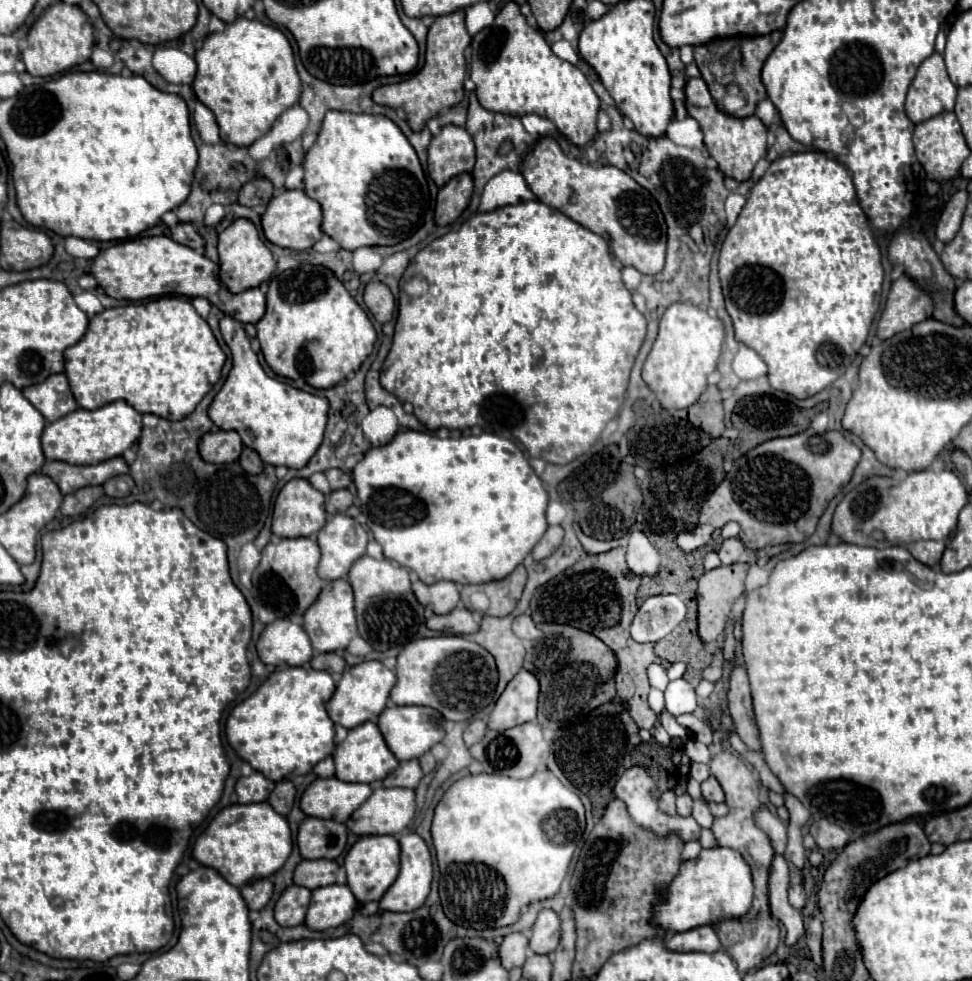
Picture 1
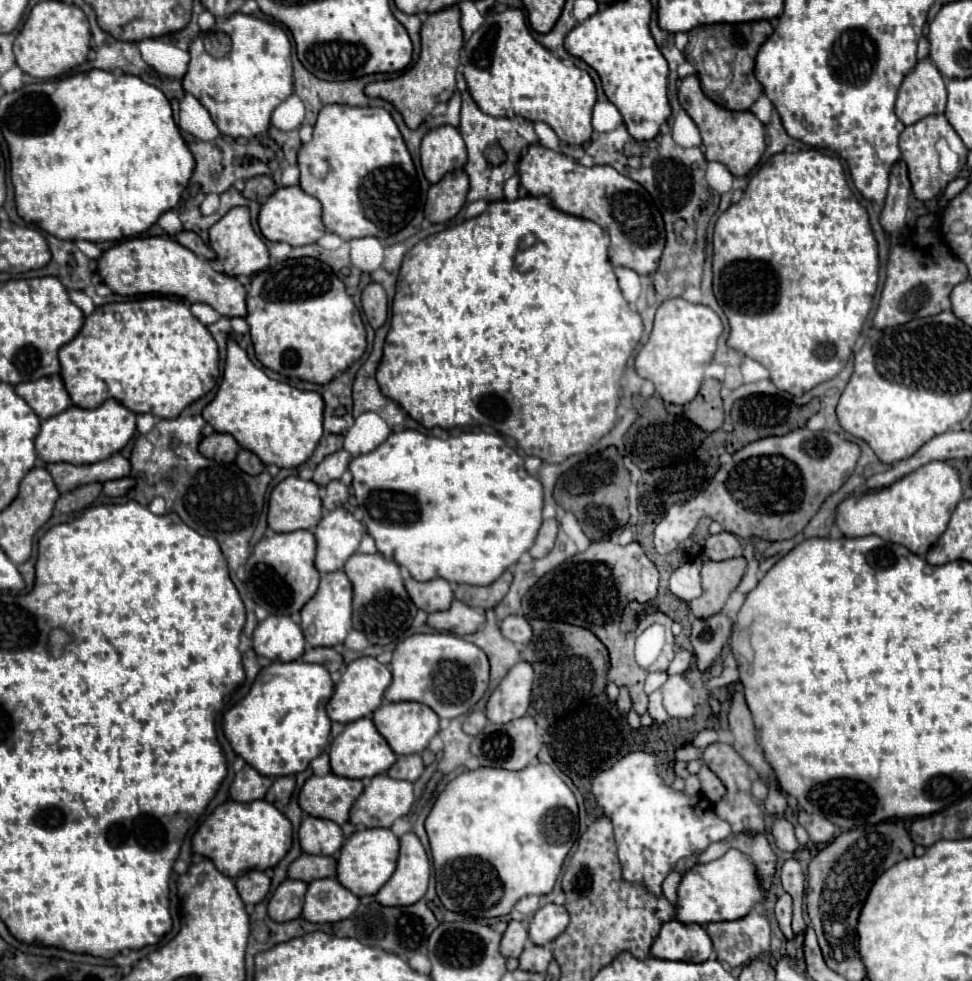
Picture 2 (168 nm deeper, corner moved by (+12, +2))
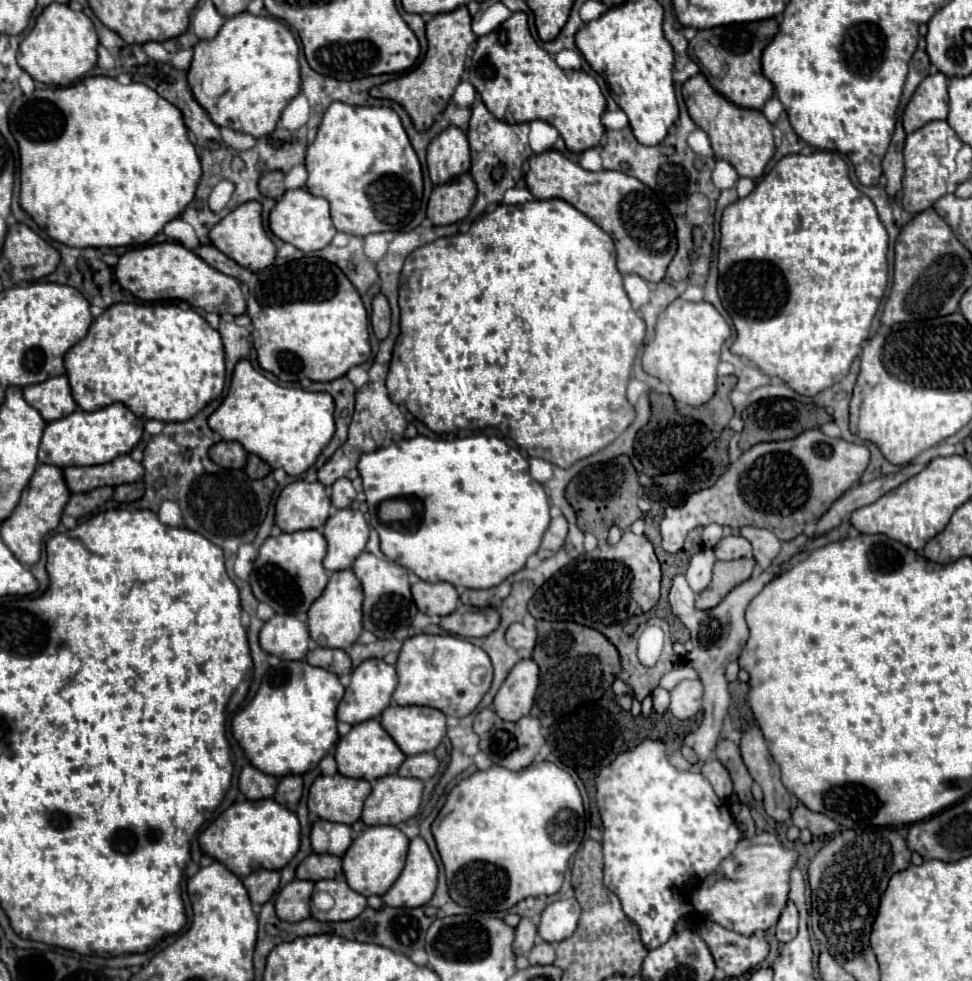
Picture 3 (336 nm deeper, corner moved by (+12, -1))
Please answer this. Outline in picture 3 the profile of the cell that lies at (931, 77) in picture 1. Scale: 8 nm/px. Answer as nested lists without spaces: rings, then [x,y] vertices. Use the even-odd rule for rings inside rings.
[[[932,72],[920,82],[914,96],[904,110],[906,134],[916,132],[932,120],[946,120],[948,116],[948,78],[940,72]]]

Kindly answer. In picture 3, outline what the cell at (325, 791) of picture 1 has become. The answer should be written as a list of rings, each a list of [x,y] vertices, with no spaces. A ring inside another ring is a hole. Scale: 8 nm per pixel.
[[[342,774],[318,776],[308,794],[308,810],[322,820],[354,824],[362,816],[370,782]]]

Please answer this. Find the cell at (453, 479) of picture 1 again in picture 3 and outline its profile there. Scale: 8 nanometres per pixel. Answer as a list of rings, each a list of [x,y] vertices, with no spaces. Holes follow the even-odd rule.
[[[416,436],[412,440],[396,440],[390,446],[382,446],[374,452],[362,454],[358,462],[360,476],[364,480],[366,504],[372,528],[380,534],[380,550],[384,556],[412,572],[426,582],[450,582],[464,588],[492,588],[504,582],[508,576],[524,568],[526,560],[538,552],[540,540],[550,524],[550,504],[542,484],[534,482],[528,472],[528,460],[510,448],[498,436],[468,436],[454,442],[432,440]],[[410,498],[422,502],[422,508],[414,510],[414,518],[406,526],[382,524],[378,508],[382,500]]]

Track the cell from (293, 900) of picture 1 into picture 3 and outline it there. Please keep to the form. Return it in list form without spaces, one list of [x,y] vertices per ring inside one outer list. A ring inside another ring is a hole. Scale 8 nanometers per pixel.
[[[292,880],[276,896],[276,914],[286,922],[300,922],[310,916],[310,898],[314,892],[312,880]]]

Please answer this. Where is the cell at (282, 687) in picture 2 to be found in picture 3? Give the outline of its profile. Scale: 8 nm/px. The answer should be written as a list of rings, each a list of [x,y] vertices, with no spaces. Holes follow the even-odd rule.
[[[306,660],[280,662],[264,674],[254,700],[234,716],[232,734],[250,762],[272,776],[304,774],[314,770],[338,742],[336,708],[344,686],[334,672],[310,666]]]

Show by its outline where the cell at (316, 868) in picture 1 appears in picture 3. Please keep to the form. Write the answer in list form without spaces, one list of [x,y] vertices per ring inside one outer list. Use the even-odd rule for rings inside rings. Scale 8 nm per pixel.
[[[310,854],[304,858],[296,870],[300,880],[324,880],[324,878],[342,878],[342,858],[332,854]]]

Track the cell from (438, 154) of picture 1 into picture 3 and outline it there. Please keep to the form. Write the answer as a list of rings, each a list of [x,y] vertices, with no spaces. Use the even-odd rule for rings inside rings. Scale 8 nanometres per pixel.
[[[450,126],[428,146],[428,174],[434,184],[444,184],[470,170],[470,148],[466,134]]]

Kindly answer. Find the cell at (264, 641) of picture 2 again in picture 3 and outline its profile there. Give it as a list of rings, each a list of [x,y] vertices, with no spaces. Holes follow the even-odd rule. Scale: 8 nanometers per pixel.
[[[276,614],[262,626],[260,646],[282,660],[304,660],[310,648],[310,634],[306,624],[296,616]]]

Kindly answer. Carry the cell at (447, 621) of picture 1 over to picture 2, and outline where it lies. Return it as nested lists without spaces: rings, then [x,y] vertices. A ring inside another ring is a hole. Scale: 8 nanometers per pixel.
[[[452,601],[452,607],[440,613],[430,613],[426,621],[436,631],[448,631],[454,635],[466,635],[476,631],[484,623],[484,611],[474,609],[462,601]]]

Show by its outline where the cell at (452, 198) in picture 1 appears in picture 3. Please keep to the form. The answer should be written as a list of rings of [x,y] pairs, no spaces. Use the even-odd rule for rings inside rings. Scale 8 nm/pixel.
[[[460,174],[454,180],[436,186],[428,200],[428,218],[436,226],[460,222],[468,216],[476,200],[476,182],[470,174]]]

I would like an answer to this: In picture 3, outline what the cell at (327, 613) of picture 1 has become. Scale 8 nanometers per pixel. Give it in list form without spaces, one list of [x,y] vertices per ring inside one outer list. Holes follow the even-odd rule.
[[[350,568],[340,570],[340,572],[332,572],[324,594],[308,610],[310,638],[322,648],[348,648],[348,646],[352,646],[364,630],[362,628],[362,600],[364,600],[362,584]]]

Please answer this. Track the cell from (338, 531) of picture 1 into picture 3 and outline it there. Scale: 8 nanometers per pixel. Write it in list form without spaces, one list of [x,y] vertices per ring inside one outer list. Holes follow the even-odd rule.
[[[342,508],[334,512],[324,526],[324,538],[328,540],[324,568],[330,572],[350,568],[358,554],[364,550],[368,534],[370,528],[364,512],[352,508]]]

